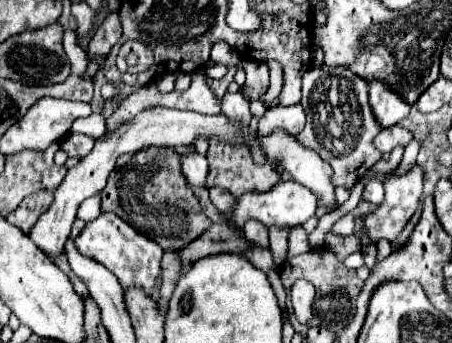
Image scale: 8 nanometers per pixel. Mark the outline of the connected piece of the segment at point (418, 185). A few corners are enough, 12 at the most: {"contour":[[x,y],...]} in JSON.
{"contour":[[422,169],[386,181],[386,199],[364,227],[394,241],[422,195]]}

